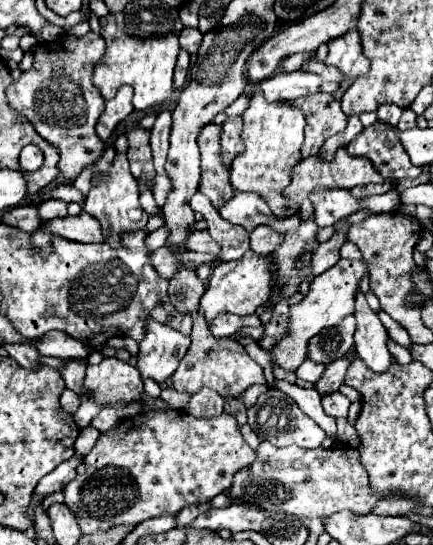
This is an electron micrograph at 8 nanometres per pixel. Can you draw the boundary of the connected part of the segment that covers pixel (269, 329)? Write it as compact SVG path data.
M296 293L296 295L288 297L288 299L278 301L278 305L276 305L274 311L272 311L272 319L264 325L264 335L258 339L258 345L260 345L262 349L270 351L272 345L276 345L278 337L282 337L282 335L286 333L286 329L288 329L288 309L290 309L296 301L302 301L302 295L300 295L300 293Z

